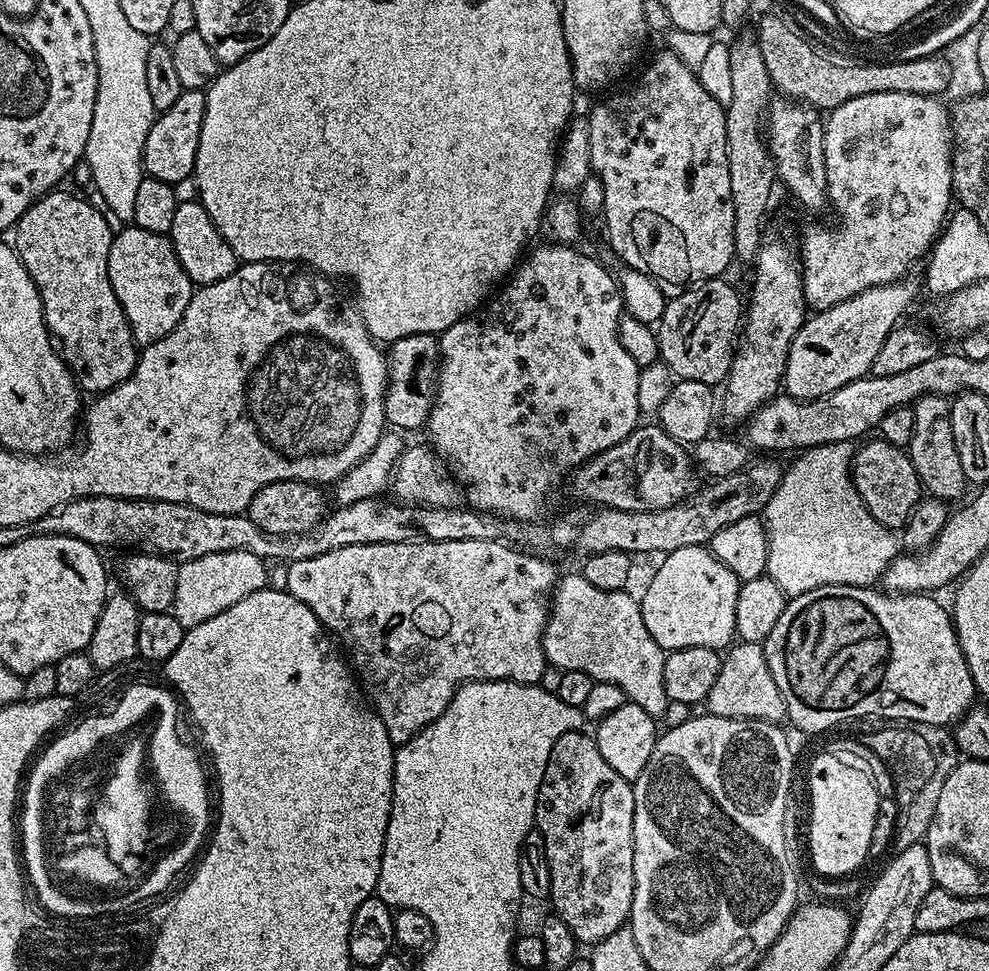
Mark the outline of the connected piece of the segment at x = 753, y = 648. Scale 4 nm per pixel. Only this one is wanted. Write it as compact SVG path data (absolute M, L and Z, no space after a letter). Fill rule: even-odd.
M736 642L723 653L718 678L714 678L714 686L710 686L706 708L711 715L722 718L768 720L772 724L780 724L785 719L784 699L778 690L778 682L774 682L774 674L770 674L770 666L766 666L766 654L761 645Z

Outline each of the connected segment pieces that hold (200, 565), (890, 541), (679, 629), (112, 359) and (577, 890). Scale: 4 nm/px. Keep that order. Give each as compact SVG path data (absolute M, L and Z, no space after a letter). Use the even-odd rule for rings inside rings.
M222 550L222 554L205 554L203 558L194 558L193 560L185 560L178 567L178 584L174 586L174 602L170 609L172 615L178 618L178 622L184 629L190 629L198 626L202 622L206 622L209 618L214 618L214 614L222 614L222 610L230 610L230 606L234 606L234 602L242 602L242 598L246 598L246 594L254 594L258 590L266 587L264 580L265 561L259 560L254 554L246 554L246 550Z
M849 442L801 451L793 459L797 460L787 465L778 490L763 510L762 519L768 529L766 574L782 586L789 598L831 584L859 588L875 585L898 555L897 533L879 524L866 510L854 486L853 455Z
M682 546L682 550L674 550L663 557L664 560L656 568L652 581L644 588L644 596L639 597L642 622L646 622L646 630L650 630L650 638L658 642L658 646L665 650L678 648L714 648L724 650L733 643L736 636L734 626L734 605L738 602L738 590L742 581L735 576L713 554L711 547Z
M53 190L41 196L24 211L22 218L14 225L14 247L38 290L44 324L54 337L64 363L85 393L99 394L130 378L136 369L138 345L132 336L130 322L114 294L114 286L110 286L108 255L114 233L95 205L84 196L71 196L68 192L60 191Z
M587 731L567 732L554 742L554 750L550 750L550 762L546 766L546 774L542 778L542 786L538 790L538 802L536 803L536 823L535 831L539 832L544 843L544 853L546 862L550 866L550 905L551 911L570 926L574 938L581 945L594 946L600 940L610 938L614 930L625 927L629 923L632 915L632 903L634 902L634 790L632 784L602 758L602 750L598 750L595 739L591 735L587 736Z

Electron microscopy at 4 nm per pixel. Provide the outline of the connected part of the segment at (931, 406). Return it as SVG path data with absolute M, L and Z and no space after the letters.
M923 396L911 405L914 414L914 434L906 446L908 457L914 462L914 470L920 479L920 487L929 497L953 502L966 489L962 474L962 462L954 446L954 430L950 430L952 405L947 396Z

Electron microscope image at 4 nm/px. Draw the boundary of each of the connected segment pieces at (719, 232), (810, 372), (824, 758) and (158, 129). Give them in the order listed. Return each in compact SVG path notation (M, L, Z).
M660 52L648 64L648 69L629 86L625 92L620 92L617 96L612 96L609 100L604 100L601 104L596 104L592 108L592 113L586 116L588 122L588 133L590 134L590 162L592 163L592 171L595 175L600 177L602 184L602 194L604 195L604 205L602 209L602 216L604 216L604 228L608 231L607 246L619 259L625 260L624 264L629 269L636 272L641 272L643 275L651 277L652 280L659 282L661 285L673 284L676 290L683 290L694 284L701 284L703 280L715 280L725 275L731 264L734 264L734 257L736 251L734 250L734 202L730 198L730 166L726 162L726 108L725 105L720 104L714 98L710 98L710 94L706 94L706 90L700 84L700 77L695 71L688 69L688 64L680 56L675 56L672 52Z
M903 278L886 285L876 285L858 293L848 301L838 302L829 309L822 309L805 319L804 325L794 334L794 342L788 351L788 361L784 367L782 388L795 400L817 400L855 380L861 380L872 371L874 357L886 342L890 330L897 327L900 315L916 300L916 284L911 278Z
M820 752L808 764L808 792L812 795L812 825L808 828L808 852L812 855L812 864L821 872L824 878L848 878L853 875L855 868L860 868L864 864L864 860L869 859L868 851L870 850L870 838L874 834L874 818L878 818L880 813L880 801L882 797L878 794L878 790L874 786L874 782L870 778L870 774L864 767L853 762L851 759L845 758L843 755L835 756L832 752Z
M185 89L170 110L157 117L143 146L142 162L147 175L173 186L193 175L198 139L201 138L202 118L205 117L205 98L206 94L201 89Z

